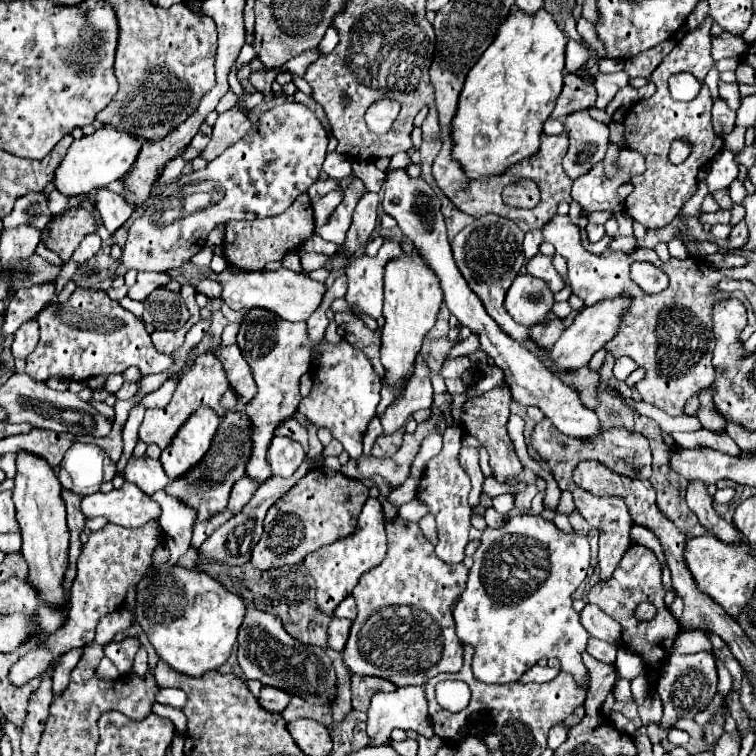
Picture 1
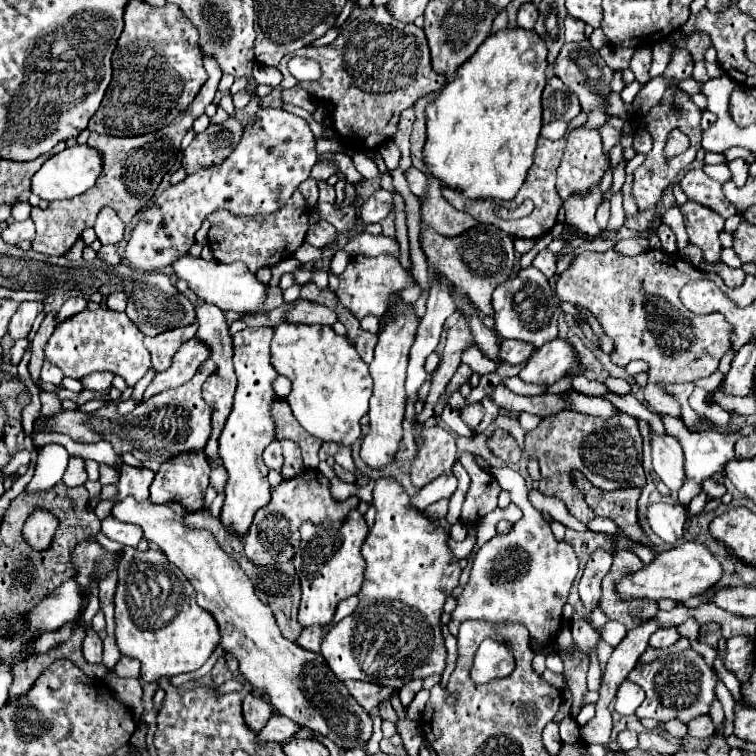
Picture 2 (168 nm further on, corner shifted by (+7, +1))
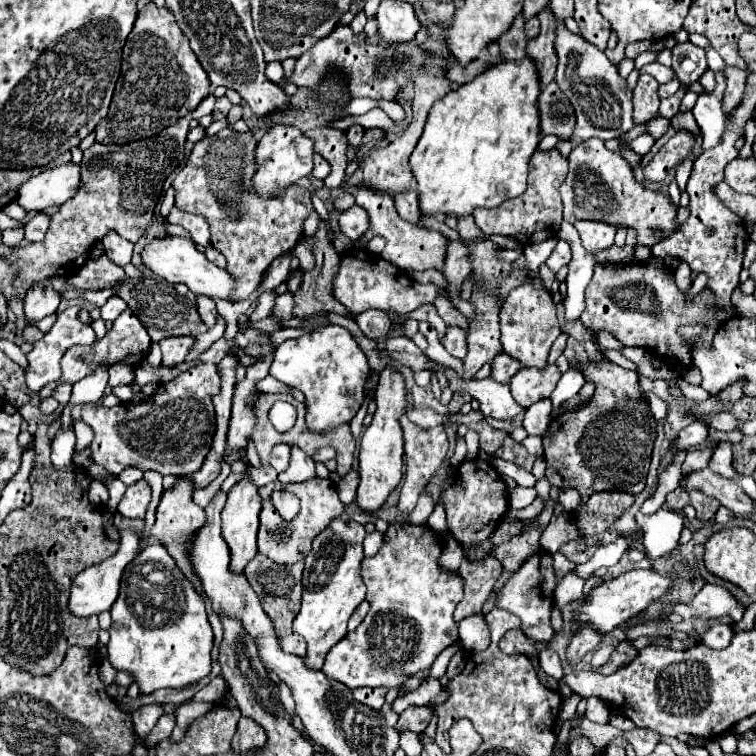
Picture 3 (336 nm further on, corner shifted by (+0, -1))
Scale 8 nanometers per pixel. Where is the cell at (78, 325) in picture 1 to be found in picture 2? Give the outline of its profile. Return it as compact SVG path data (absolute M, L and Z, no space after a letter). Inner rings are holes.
M97 308L95 312L83 310L81 314L77 314L77 318L71 318L69 322L57 326L45 346L45 358L51 364L59 366L61 372L69 378L81 380L91 372L107 370L115 376L121 376L127 386L135 386L135 382L141 380L151 368L149 350L143 346L141 330L137 330L137 326L129 322L125 312L101 308Z

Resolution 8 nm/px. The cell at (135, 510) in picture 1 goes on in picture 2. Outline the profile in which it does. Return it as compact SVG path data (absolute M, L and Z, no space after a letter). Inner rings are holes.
M125 498L113 506L113 516L121 522L131 522L143 528L147 540L155 542L161 552L173 562L191 582L197 594L197 604L207 610L221 632L221 646L233 650L241 660L241 674L253 682L257 692L267 692L271 704L289 720L321 732L339 748L363 748L371 734L371 716L355 702L345 684L329 670L321 654L303 650L295 642L281 636L273 612L265 606L233 556L225 554L215 536L203 528L187 526L169 506L153 506L153 502L135 502Z

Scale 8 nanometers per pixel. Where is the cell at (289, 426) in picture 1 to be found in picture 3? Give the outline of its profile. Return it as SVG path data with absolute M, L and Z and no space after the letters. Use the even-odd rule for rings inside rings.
M292 448L292 456L290 456L290 466L286 472L278 474L278 480L282 484L294 484L294 482L304 482L316 476L316 464L310 456L306 456L304 450L300 448Z

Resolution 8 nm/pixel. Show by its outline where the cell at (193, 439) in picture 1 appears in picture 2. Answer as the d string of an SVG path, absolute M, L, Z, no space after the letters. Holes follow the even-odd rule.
M201 450L201 454L179 454L177 458L171 458L169 462L161 464L161 470L155 474L155 480L149 488L149 500L153 504L169 504L177 502L181 504L187 512L197 512L205 508L205 488L209 484L209 472L211 466Z

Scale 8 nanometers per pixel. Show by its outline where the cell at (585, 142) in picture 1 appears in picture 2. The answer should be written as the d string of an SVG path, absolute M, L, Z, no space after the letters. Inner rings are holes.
M585 128L573 130L567 136L567 148L565 148L561 166L557 168L557 184L555 184L555 188L557 188L559 196L561 196L561 200L567 200L573 194L585 196L591 188L595 188L601 182L601 178L603 178L603 174L607 172L609 166L611 166L611 162L609 162L609 156L603 152L599 132L597 130L595 132L585 130Z

